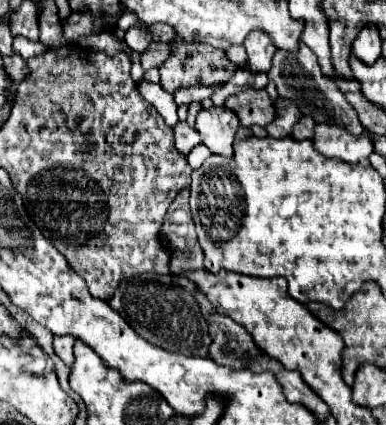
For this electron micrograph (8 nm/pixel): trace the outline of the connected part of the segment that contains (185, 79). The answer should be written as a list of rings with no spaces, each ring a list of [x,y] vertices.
[[[180,43],[174,45],[174,53],[164,61],[160,67],[160,87],[168,93],[174,93],[180,87],[192,87],[192,85],[220,85],[226,83],[236,71],[236,65],[226,57],[222,49],[212,49],[210,45],[202,43]]]

